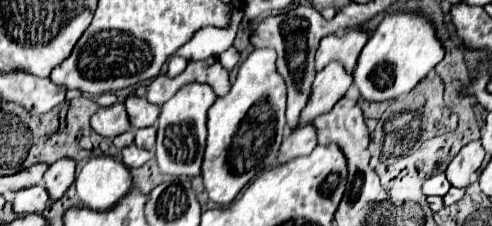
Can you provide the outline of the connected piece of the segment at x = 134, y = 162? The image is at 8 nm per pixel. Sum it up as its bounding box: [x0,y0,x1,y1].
[121,144,155,168]

